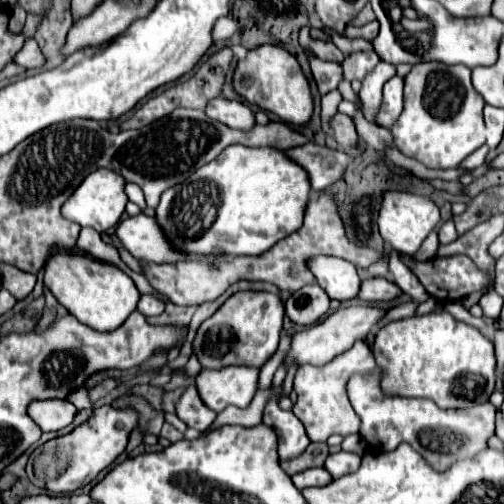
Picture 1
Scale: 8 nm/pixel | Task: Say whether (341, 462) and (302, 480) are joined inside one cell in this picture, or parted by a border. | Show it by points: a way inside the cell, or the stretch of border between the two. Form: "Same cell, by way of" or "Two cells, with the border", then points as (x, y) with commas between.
Two cells, with the border (324, 466), (325, 469), (327, 469), (327, 471), (329, 471), (329, 473), (333, 476), (333, 480)

